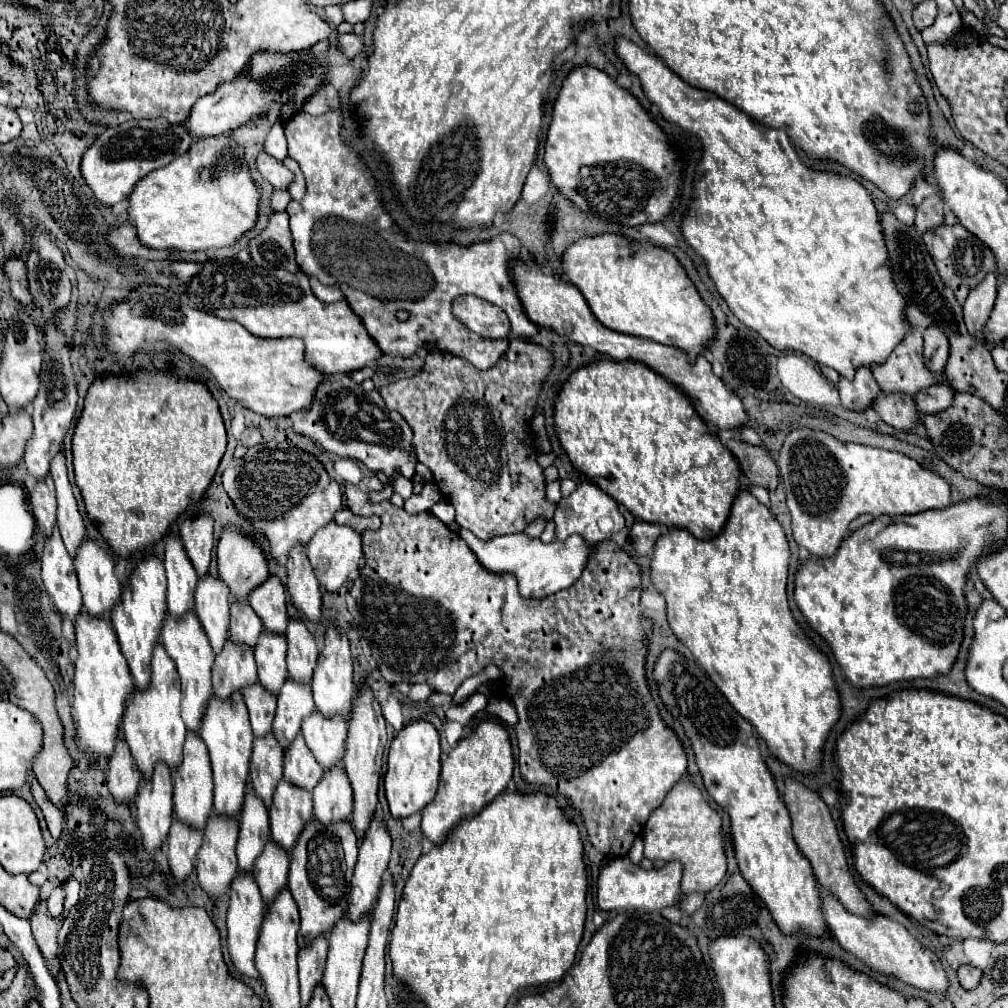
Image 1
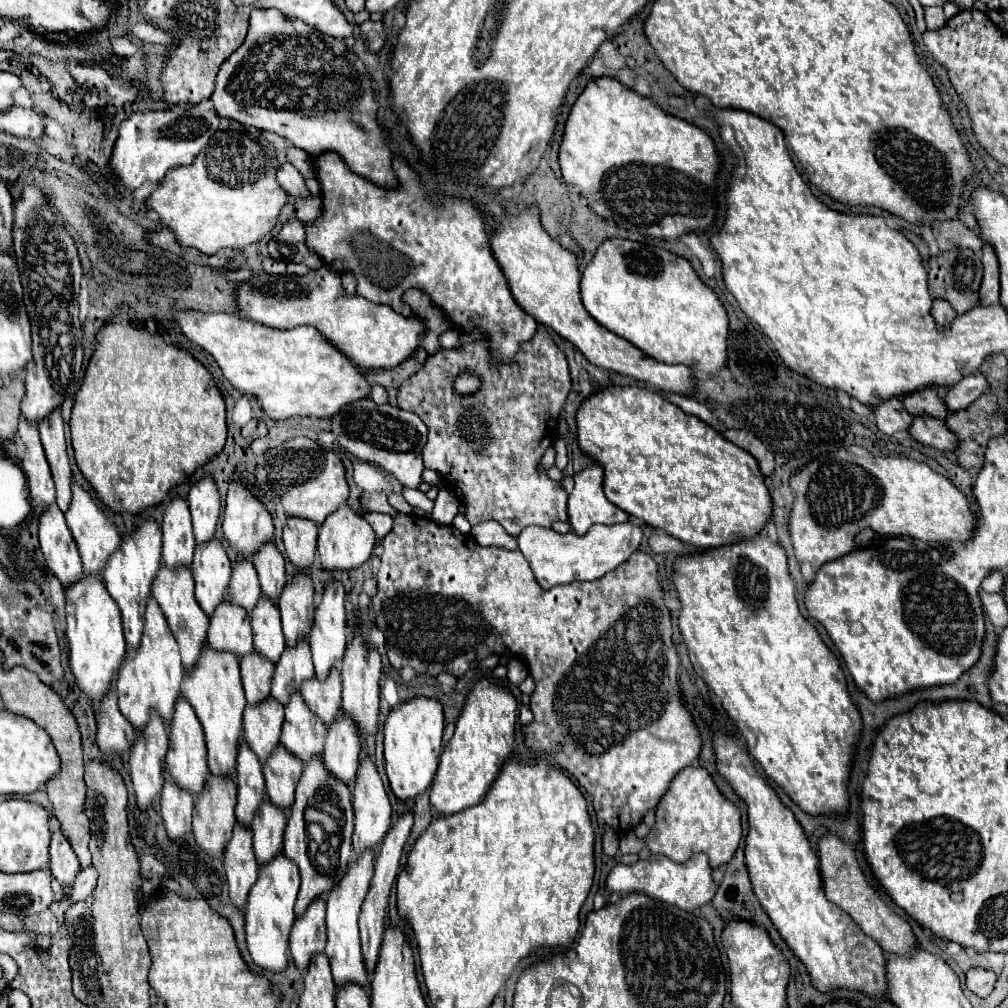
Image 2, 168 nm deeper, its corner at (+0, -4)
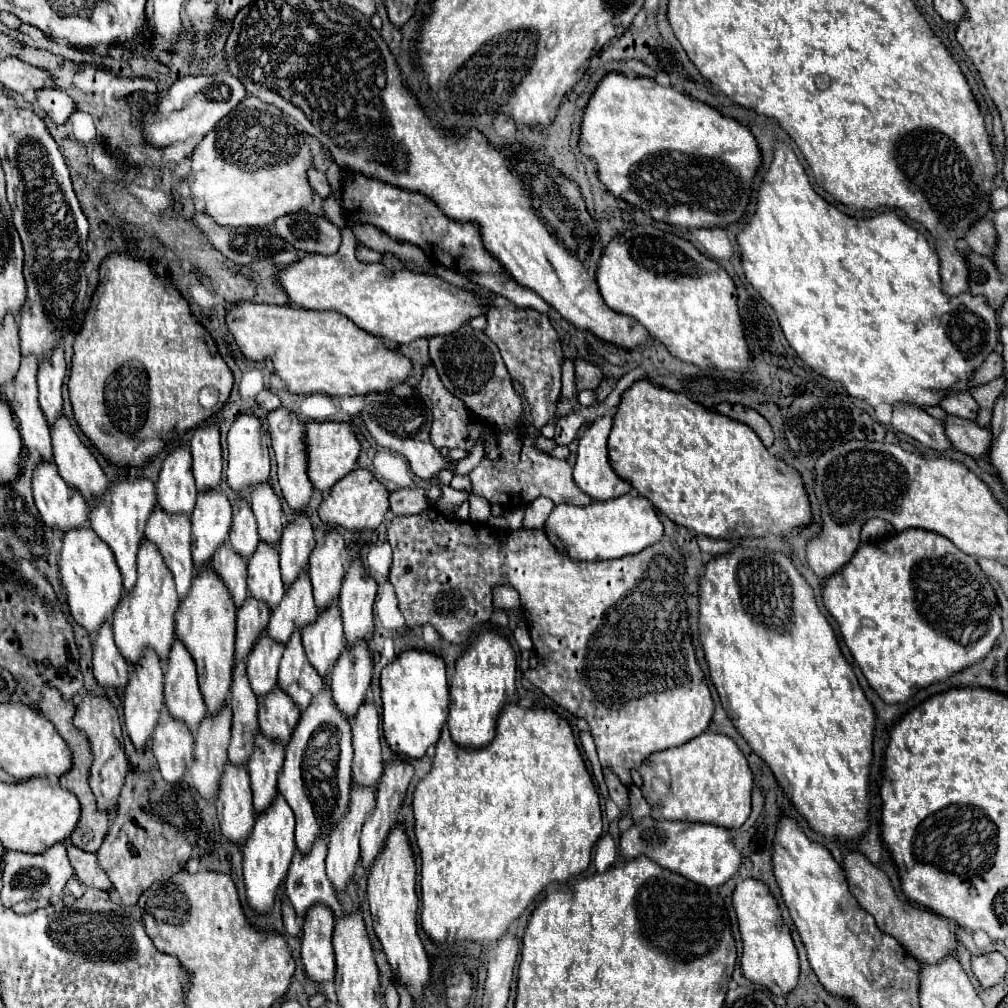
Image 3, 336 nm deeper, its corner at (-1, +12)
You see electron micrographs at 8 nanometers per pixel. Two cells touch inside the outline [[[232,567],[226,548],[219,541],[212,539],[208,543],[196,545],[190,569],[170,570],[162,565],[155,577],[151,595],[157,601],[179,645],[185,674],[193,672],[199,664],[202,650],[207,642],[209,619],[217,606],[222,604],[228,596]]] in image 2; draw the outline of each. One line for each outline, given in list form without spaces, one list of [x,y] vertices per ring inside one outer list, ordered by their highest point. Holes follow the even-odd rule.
[[[215,539],[196,545],[190,571],[194,579],[194,595],[207,617],[228,596],[232,562],[226,548]]]
[[[162,565],[157,577],[155,577],[155,582],[153,582],[151,595],[157,601],[159,609],[163,612],[163,617],[179,645],[184,673],[190,674],[199,664],[202,650],[206,646],[210,626],[210,617],[205,615],[195,598],[194,579],[192,579],[190,569],[178,568],[178,570],[170,570],[165,565]]]

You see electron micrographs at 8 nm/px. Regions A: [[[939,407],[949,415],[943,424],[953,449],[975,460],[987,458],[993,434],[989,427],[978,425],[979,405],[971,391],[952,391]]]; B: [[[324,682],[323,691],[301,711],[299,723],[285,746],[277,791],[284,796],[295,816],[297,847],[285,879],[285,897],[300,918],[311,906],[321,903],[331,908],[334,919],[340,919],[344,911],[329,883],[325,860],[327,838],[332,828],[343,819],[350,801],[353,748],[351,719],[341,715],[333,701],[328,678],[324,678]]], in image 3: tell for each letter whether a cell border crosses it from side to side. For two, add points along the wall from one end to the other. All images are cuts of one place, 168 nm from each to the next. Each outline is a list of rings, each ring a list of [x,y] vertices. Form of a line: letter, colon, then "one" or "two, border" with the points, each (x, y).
A: two, border (949, 415), (957, 415), (976, 421)
B: two, border (326, 838), (321, 834), (319, 835), (306, 852), (302, 852), (296, 847)

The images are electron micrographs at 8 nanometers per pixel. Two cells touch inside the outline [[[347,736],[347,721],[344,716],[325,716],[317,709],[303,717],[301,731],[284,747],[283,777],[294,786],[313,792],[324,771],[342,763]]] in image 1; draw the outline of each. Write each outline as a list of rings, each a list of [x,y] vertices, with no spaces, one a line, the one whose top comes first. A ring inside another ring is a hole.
[[[316,709],[303,717],[301,731],[308,748],[323,769],[342,763],[347,736],[344,716],[325,716]]]
[[[302,731],[284,747],[283,777],[294,786],[313,792],[325,769],[308,748]]]

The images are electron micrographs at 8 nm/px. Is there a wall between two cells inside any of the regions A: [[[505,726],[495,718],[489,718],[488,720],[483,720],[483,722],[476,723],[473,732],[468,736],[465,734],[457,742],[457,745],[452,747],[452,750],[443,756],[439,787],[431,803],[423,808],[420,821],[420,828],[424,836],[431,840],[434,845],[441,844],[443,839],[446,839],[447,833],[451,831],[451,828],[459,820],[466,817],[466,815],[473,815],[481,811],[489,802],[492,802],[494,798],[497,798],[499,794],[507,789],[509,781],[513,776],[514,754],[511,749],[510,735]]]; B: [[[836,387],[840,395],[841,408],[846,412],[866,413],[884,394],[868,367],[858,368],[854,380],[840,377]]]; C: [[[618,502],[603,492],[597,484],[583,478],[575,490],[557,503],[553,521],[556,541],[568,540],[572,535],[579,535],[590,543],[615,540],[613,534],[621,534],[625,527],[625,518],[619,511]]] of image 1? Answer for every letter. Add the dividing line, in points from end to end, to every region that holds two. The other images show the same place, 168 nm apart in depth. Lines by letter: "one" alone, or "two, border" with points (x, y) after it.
A: one
B: one
C: one

